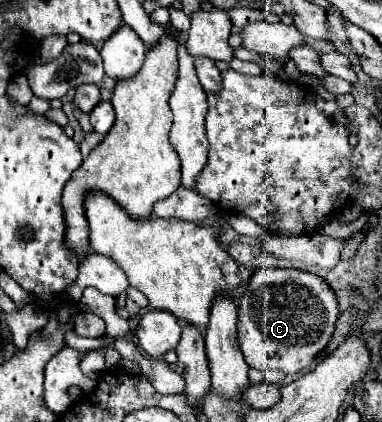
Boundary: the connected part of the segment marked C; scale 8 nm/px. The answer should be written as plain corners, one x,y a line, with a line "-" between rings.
261,267
245,283
239,295
239,345
249,367
257,369
283,369
285,375
297,375
301,369
309,367
315,357
329,345
335,323
339,317
339,303
335,291
325,279
301,269
277,269

